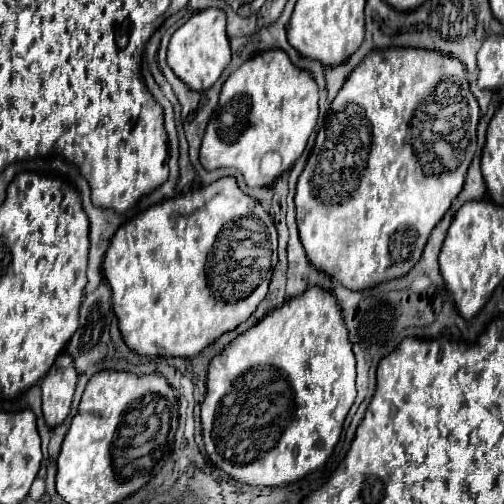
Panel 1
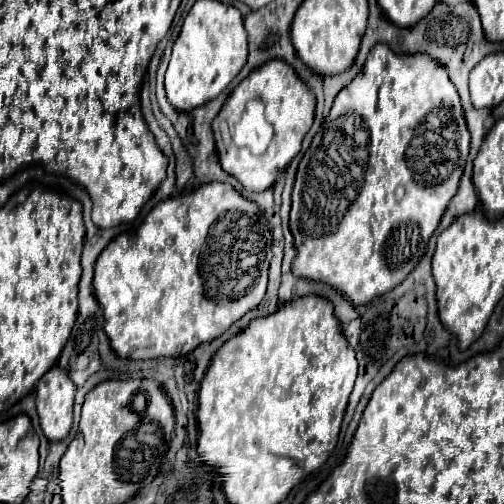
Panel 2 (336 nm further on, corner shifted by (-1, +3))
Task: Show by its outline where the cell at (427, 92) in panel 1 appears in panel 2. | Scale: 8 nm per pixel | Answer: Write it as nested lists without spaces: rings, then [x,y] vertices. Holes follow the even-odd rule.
[[[377,44],[369,52],[363,70],[337,94],[329,116],[323,120],[319,132],[313,136],[309,150],[301,158],[297,178],[295,178],[295,188],[293,188],[293,206],[291,206],[291,222],[289,222],[291,234],[295,238],[295,250],[297,250],[293,262],[293,274],[305,280],[317,280],[329,284],[337,288],[353,304],[367,304],[373,298],[399,286],[407,278],[407,274],[419,264],[421,256],[427,250],[427,242],[431,234],[439,226],[439,220],[449,200],[455,196],[459,178],[463,174],[463,162],[467,158],[467,152],[469,152],[469,130],[465,124],[457,88],[449,80],[447,70],[427,54],[395,54],[385,44]]]

